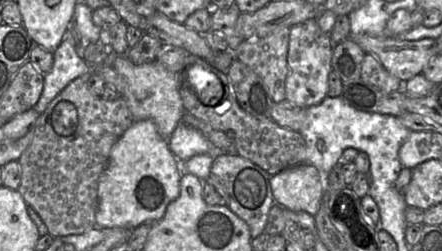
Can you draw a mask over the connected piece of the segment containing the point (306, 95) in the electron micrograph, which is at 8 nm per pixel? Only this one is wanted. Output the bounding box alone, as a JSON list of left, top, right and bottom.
[285,18,334,107]

